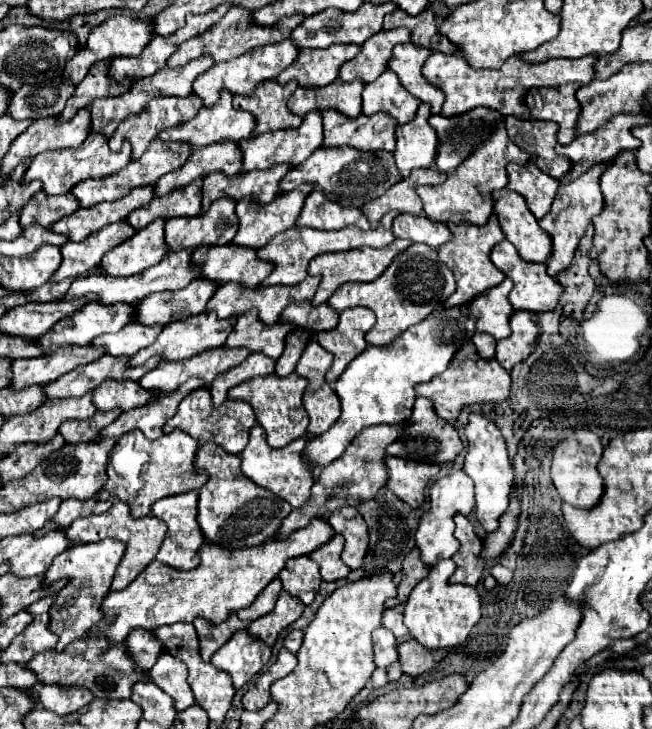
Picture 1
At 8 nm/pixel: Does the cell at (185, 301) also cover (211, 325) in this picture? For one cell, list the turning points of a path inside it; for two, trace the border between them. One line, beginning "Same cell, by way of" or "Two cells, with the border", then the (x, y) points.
Two cells, with the border (189, 317), (206, 311)

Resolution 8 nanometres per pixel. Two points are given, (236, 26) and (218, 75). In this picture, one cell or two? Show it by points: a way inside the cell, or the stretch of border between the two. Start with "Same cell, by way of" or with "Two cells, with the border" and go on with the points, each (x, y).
Two cells, with the border (214, 63), (225, 63), (227, 60), (245, 55), (253, 48), (272, 43), (281, 43), (283, 40), (290, 38)

